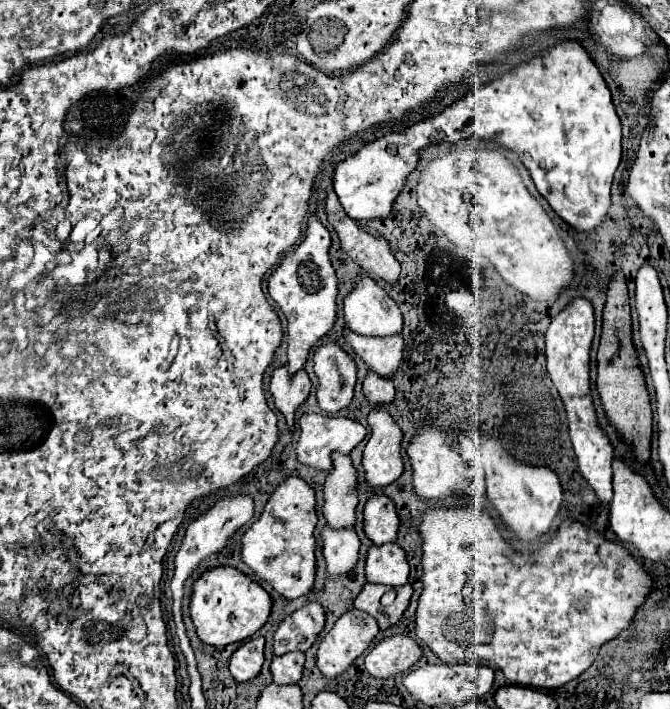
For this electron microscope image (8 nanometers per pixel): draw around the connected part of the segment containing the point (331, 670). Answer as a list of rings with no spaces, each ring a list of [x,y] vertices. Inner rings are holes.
[[[357,609],[347,611],[325,635],[317,651],[317,667],[325,677],[337,677],[363,655],[379,633],[377,621]]]

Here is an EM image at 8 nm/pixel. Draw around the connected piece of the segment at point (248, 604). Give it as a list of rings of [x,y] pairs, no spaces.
[[[233,567],[211,569],[203,573],[193,585],[193,597],[191,597],[193,625],[197,629],[199,639],[215,647],[249,639],[255,631],[259,631],[267,623],[271,607],[273,601],[269,593],[259,583],[255,583],[245,573]]]

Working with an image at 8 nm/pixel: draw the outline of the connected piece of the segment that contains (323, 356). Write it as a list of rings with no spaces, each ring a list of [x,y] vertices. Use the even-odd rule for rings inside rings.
[[[327,343],[315,351],[313,363],[315,375],[319,377],[319,407],[325,413],[339,413],[349,407],[357,381],[355,361],[337,343]]]

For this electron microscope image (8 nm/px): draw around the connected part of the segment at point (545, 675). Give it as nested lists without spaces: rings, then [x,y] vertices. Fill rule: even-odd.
[[[473,503],[463,509],[433,509],[423,515],[423,523],[421,523],[419,531],[423,535],[423,559],[421,559],[423,593],[419,597],[419,607],[417,607],[417,617],[415,617],[417,637],[423,639],[429,645],[429,649],[443,663],[459,663],[459,661],[469,661],[469,659],[481,659],[487,663],[495,663],[511,683],[523,685],[523,687],[557,689],[557,687],[565,685],[567,681],[577,679],[585,669],[591,667],[593,659],[599,653],[599,647],[629,627],[637,607],[645,601],[645,595],[653,587],[653,579],[643,571],[641,563],[625,547],[621,547],[617,543],[609,543],[603,535],[599,535],[597,531],[591,531],[591,529],[585,529],[579,523],[565,521],[559,527],[557,535],[545,547],[541,547],[533,553],[517,553],[509,543],[505,543],[505,539],[499,535],[493,519],[489,517],[489,513],[483,509],[481,503]]]

